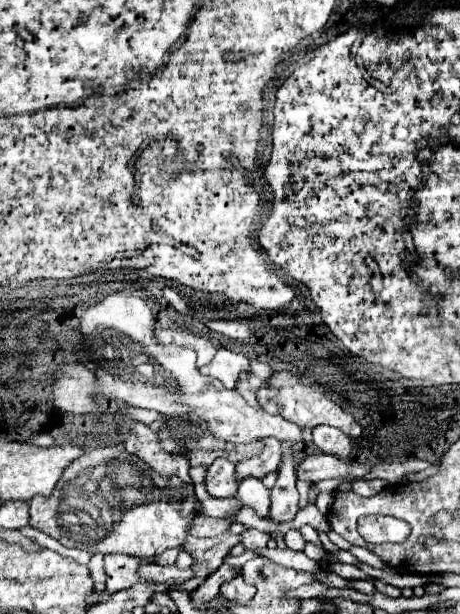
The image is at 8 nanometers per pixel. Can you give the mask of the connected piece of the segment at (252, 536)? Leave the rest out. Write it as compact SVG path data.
M247 528L247 530L243 530L243 534L241 534L241 542L245 544L247 550L255 550L255 548L263 548L263 546L267 546L269 536L267 536L265 532Z

